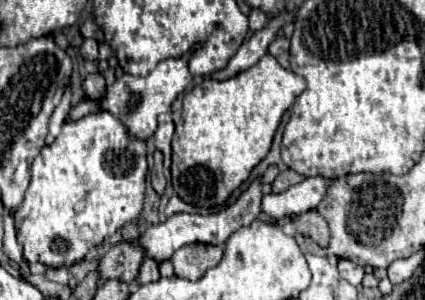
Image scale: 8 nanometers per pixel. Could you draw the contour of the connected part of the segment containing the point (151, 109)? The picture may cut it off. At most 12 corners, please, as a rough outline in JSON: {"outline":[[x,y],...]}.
{"outline":[[187,57],[165,59],[147,77],[125,73],[101,109],[149,139],[157,117],[193,81]]}

